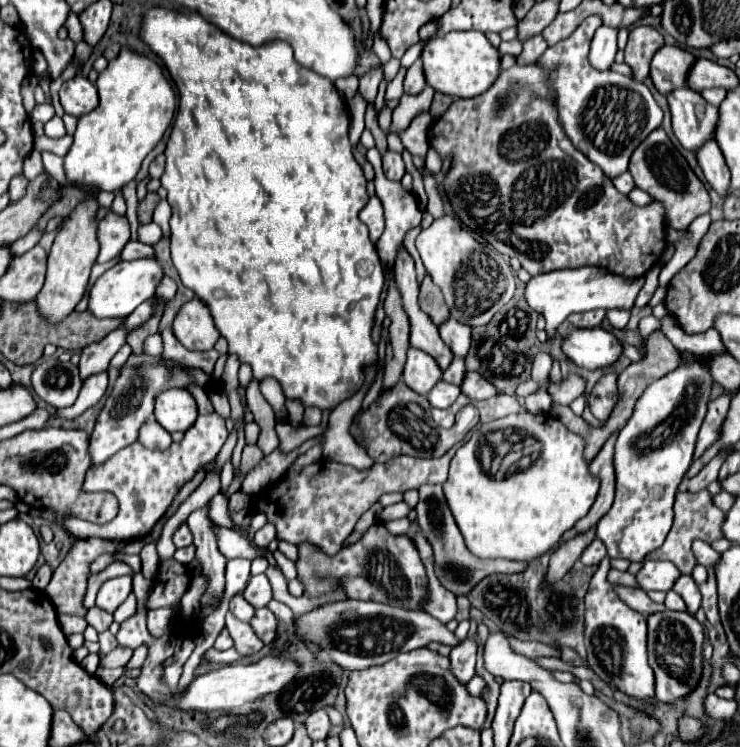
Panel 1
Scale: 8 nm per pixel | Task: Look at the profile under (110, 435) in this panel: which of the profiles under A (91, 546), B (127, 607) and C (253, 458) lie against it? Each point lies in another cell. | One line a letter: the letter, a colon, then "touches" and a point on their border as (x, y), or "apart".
A: apart
B: apart
C: apart

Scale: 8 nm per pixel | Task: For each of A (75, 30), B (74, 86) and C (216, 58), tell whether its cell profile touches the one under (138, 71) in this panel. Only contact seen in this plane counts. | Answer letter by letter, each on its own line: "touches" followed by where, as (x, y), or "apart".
A: apart
B: touches (97, 102)
C: touches (175, 109)

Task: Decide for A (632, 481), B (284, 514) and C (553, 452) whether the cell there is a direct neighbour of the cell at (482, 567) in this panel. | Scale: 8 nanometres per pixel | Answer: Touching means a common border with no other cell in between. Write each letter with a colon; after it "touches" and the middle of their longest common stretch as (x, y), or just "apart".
A: apart
B: touches (430, 483)
C: touches (463, 537)

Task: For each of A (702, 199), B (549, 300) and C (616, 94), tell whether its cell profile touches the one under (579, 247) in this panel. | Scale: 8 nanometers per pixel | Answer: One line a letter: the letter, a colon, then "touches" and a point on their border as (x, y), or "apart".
A: touches (662, 208)
B: touches (591, 265)
C: touches (564, 128)

